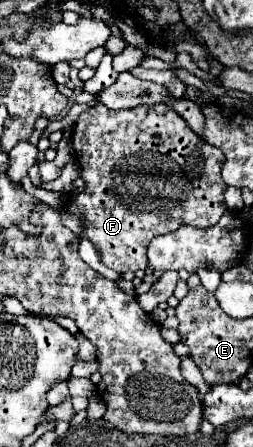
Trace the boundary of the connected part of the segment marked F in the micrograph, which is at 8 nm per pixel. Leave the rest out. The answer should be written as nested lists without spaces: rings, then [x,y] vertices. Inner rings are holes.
[[[102,103],[89,107],[72,129],[72,147],[82,167],[86,189],[80,195],[68,195],[66,211],[82,221],[84,229],[78,237],[90,239],[100,249],[102,263],[120,275],[148,267],[146,249],[156,235],[172,233],[180,225],[198,229],[212,227],[228,209],[224,203],[226,183],[220,175],[222,151],[206,145],[206,141],[202,141],[166,103],[120,110],[108,109]]]

